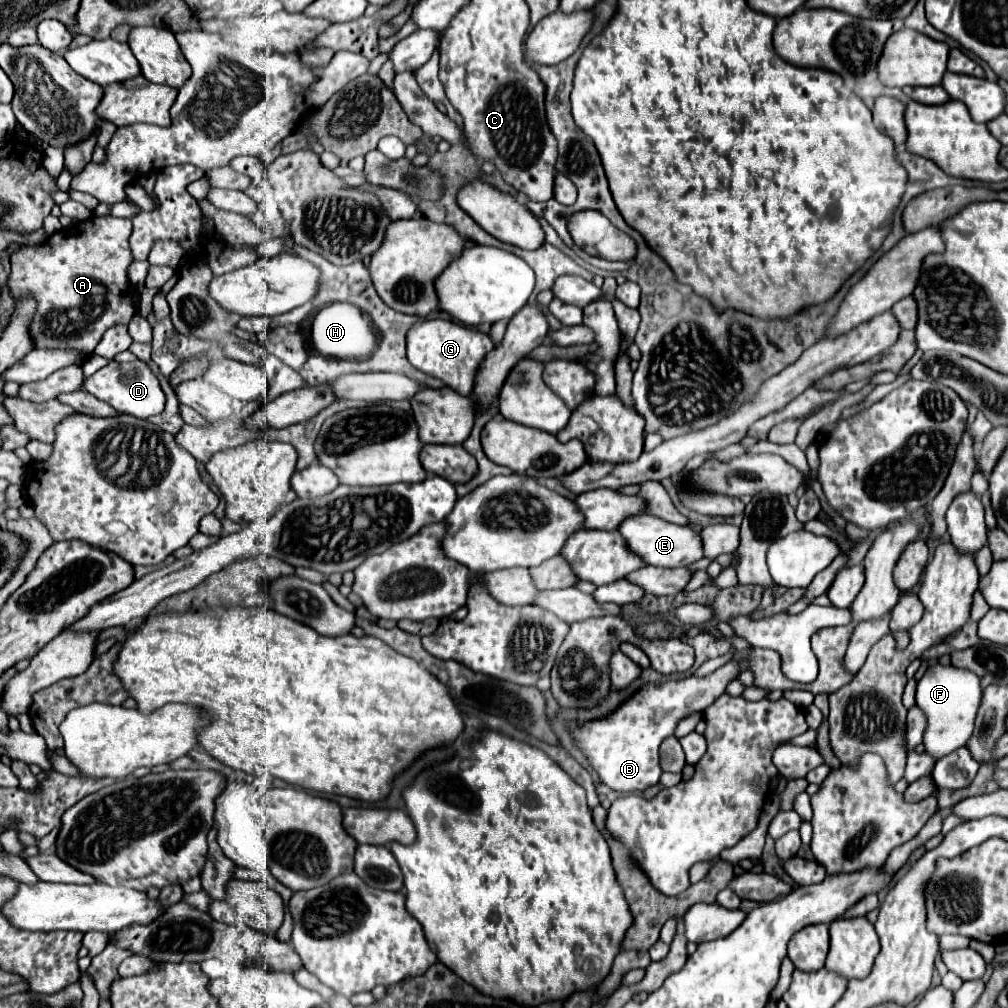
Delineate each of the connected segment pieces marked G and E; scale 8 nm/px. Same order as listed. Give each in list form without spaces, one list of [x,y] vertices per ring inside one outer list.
[[[423,320],[411,326],[407,332],[407,358],[409,362],[425,372],[427,376],[433,376],[441,382],[445,382],[449,388],[457,390],[463,396],[471,396],[475,388],[477,372],[481,370],[481,364],[485,362],[485,356],[495,348],[495,344],[489,340],[487,334],[465,328],[461,324],[455,324],[451,320]]]
[[[633,514],[633,516],[627,516],[619,524],[617,530],[621,532],[629,552],[637,554],[639,558],[645,560],[645,564],[651,564],[651,566],[681,568],[681,566],[687,566],[687,564],[703,558],[701,536],[697,532],[693,532],[689,526],[671,524],[671,522],[665,522],[651,514]]]

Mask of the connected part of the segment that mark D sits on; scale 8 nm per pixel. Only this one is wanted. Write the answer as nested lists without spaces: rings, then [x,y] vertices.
[[[111,360],[107,366],[97,370],[93,376],[87,376],[83,388],[89,394],[93,394],[95,398],[113,406],[119,414],[131,414],[137,418],[149,418],[149,416],[161,414],[163,406],[165,406],[165,394],[159,386],[159,380],[149,370],[149,366],[141,360],[135,360],[129,364],[119,364],[119,362]]]

